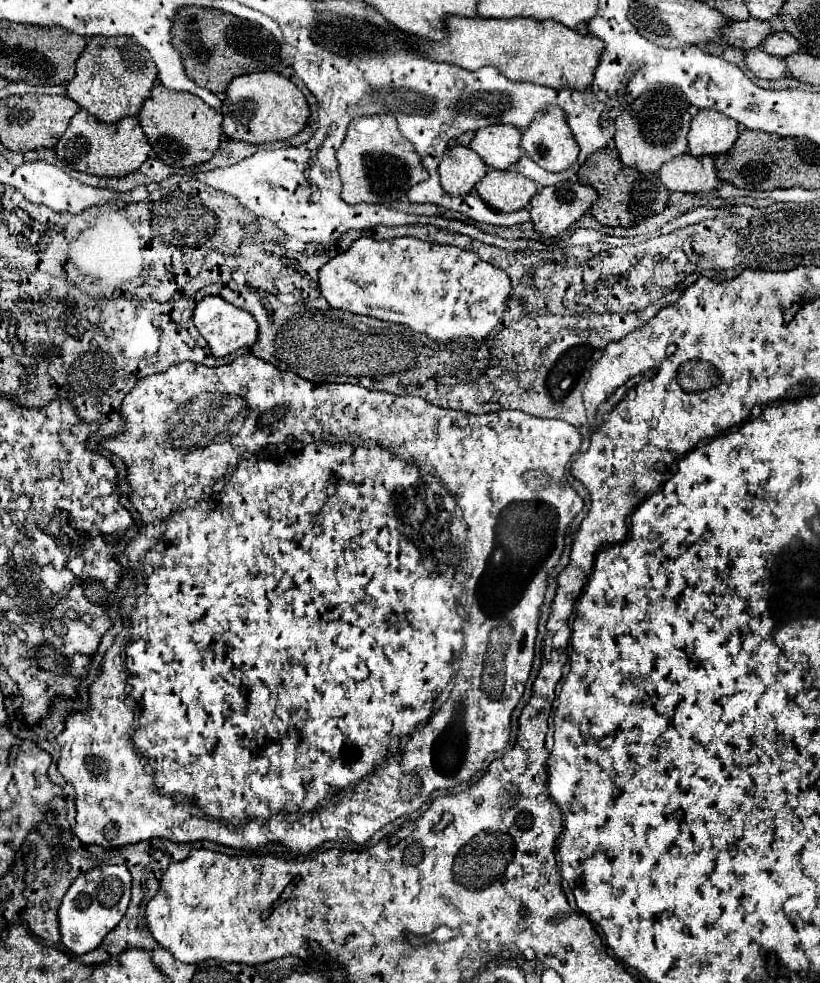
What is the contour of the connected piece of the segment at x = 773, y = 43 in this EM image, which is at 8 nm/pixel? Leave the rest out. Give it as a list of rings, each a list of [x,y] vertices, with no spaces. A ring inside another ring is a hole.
[[[775,31],[771,35],[767,35],[761,43],[763,51],[769,55],[777,55],[777,57],[787,57],[795,51],[801,51],[801,45],[797,43],[797,39],[787,33],[787,31]]]

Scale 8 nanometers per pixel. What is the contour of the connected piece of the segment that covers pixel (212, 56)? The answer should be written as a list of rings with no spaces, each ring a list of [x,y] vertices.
[[[183,7],[177,11],[171,29],[171,43],[183,59],[183,67],[189,79],[199,87],[207,87],[213,93],[223,93],[227,83],[251,71],[279,71],[279,43],[275,37],[249,21],[233,17],[229,13],[207,7]]]

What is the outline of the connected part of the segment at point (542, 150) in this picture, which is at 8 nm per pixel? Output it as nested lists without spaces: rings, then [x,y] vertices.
[[[559,107],[545,113],[537,111],[531,125],[521,133],[521,149],[547,171],[563,171],[571,167],[579,155],[579,145]]]

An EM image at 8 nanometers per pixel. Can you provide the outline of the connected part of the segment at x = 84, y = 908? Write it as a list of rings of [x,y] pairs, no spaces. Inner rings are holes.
[[[107,865],[79,875],[65,893],[59,907],[59,929],[63,945],[75,953],[85,955],[99,947],[105,935],[123,919],[131,899],[131,873],[125,865]]]

